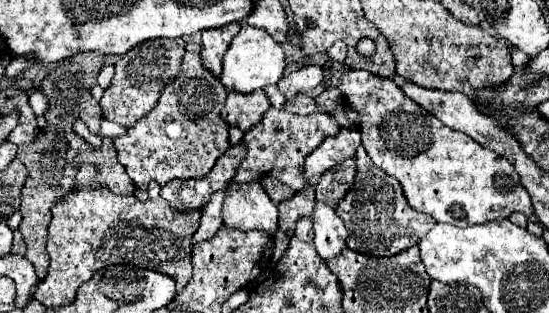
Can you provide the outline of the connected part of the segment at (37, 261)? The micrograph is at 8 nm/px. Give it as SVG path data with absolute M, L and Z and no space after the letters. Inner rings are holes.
M80 53L78 57L68 59L62 63L56 71L52 71L44 81L40 91L50 99L50 109L44 115L48 125L40 131L36 137L34 145L24 145L18 149L18 159L26 165L28 169L28 179L22 187L22 225L20 233L26 243L26 259L34 265L36 275L44 279L48 275L48 253L46 253L46 235L48 235L48 225L52 219L52 207L58 205L76 185L76 169L82 163L90 163L98 169L98 183L106 189L110 189L114 195L134 195L136 187L126 177L122 165L118 165L114 147L110 139L102 139L102 147L92 147L86 143L82 137L78 137L72 131L74 121L82 119L90 131L96 135L100 129L102 113L98 101L90 95L90 87L96 83L96 77L100 73L104 55L100 53Z

